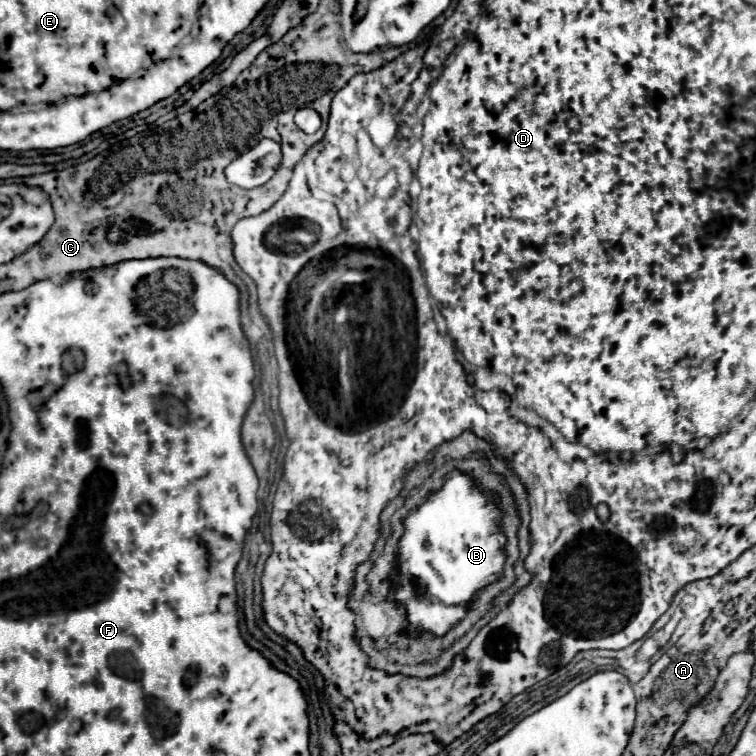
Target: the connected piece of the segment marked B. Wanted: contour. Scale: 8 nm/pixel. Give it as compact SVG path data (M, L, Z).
M455 469L446 475L445 486L441 492L431 494L429 500L409 513L405 519L405 536L399 542L401 548L401 572L397 576L399 588L389 594L389 598L405 602L407 618L411 630L429 630L437 636L445 634L457 620L463 618L467 604L475 594L493 582L503 568L503 534L499 532L499 510L491 506L491 498L485 498L481 490L477 490L469 476L463 476Z

